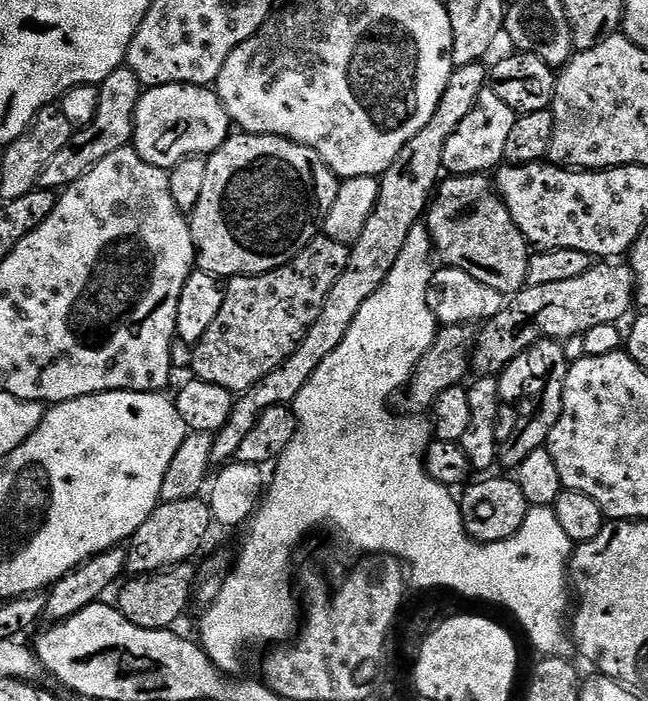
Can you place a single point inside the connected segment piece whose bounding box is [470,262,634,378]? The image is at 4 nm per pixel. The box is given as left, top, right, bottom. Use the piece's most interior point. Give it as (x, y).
(560, 310)

